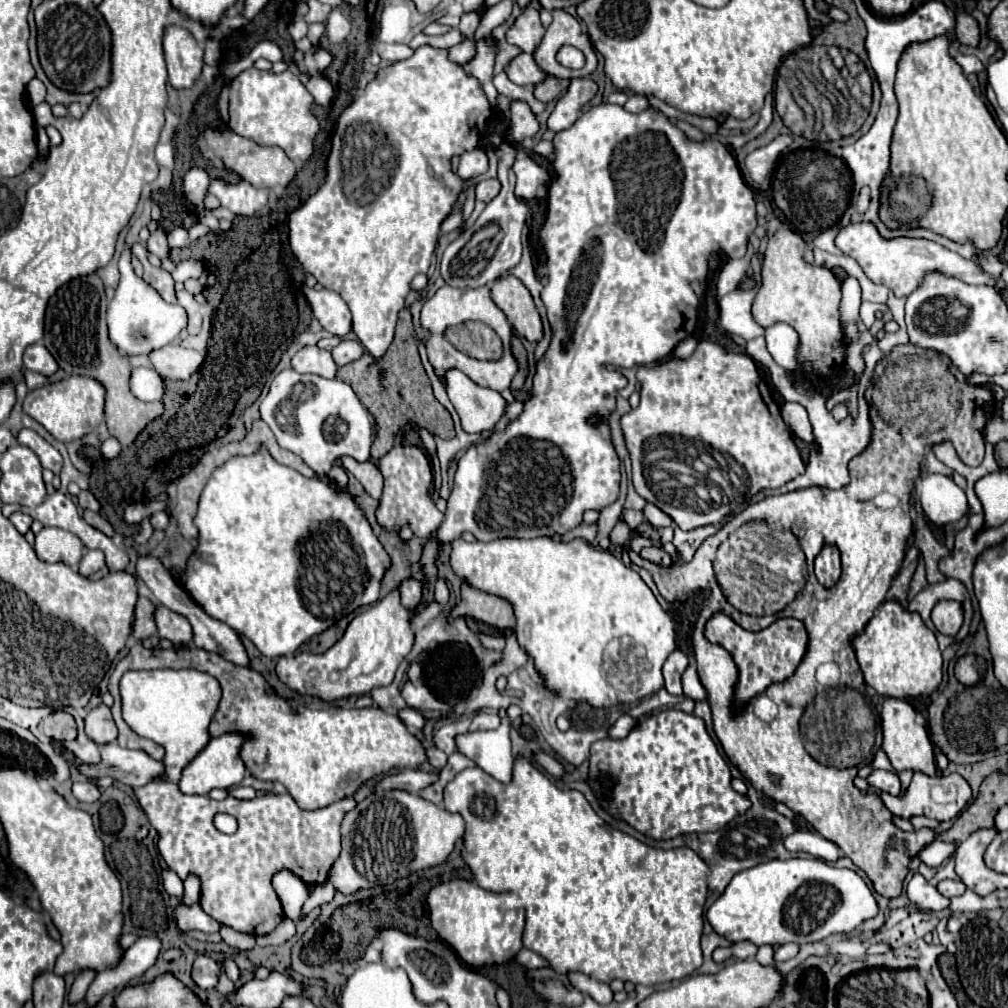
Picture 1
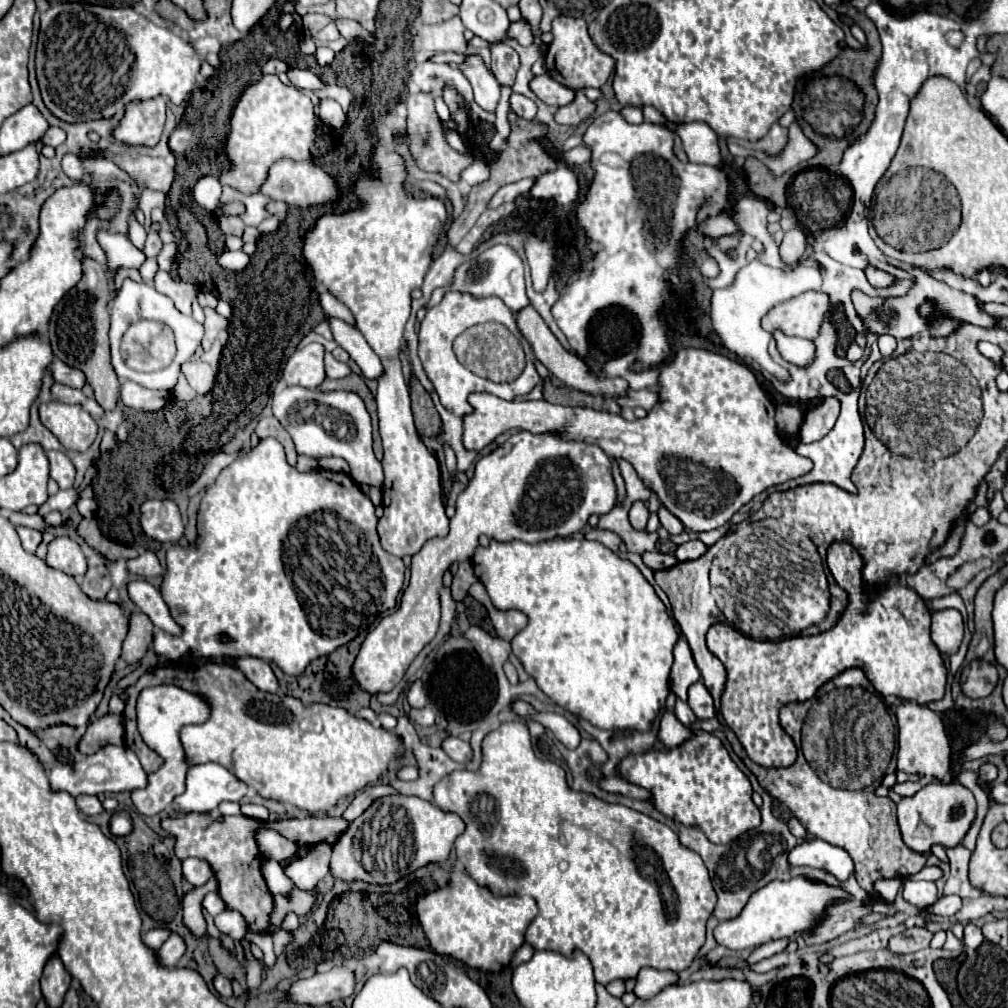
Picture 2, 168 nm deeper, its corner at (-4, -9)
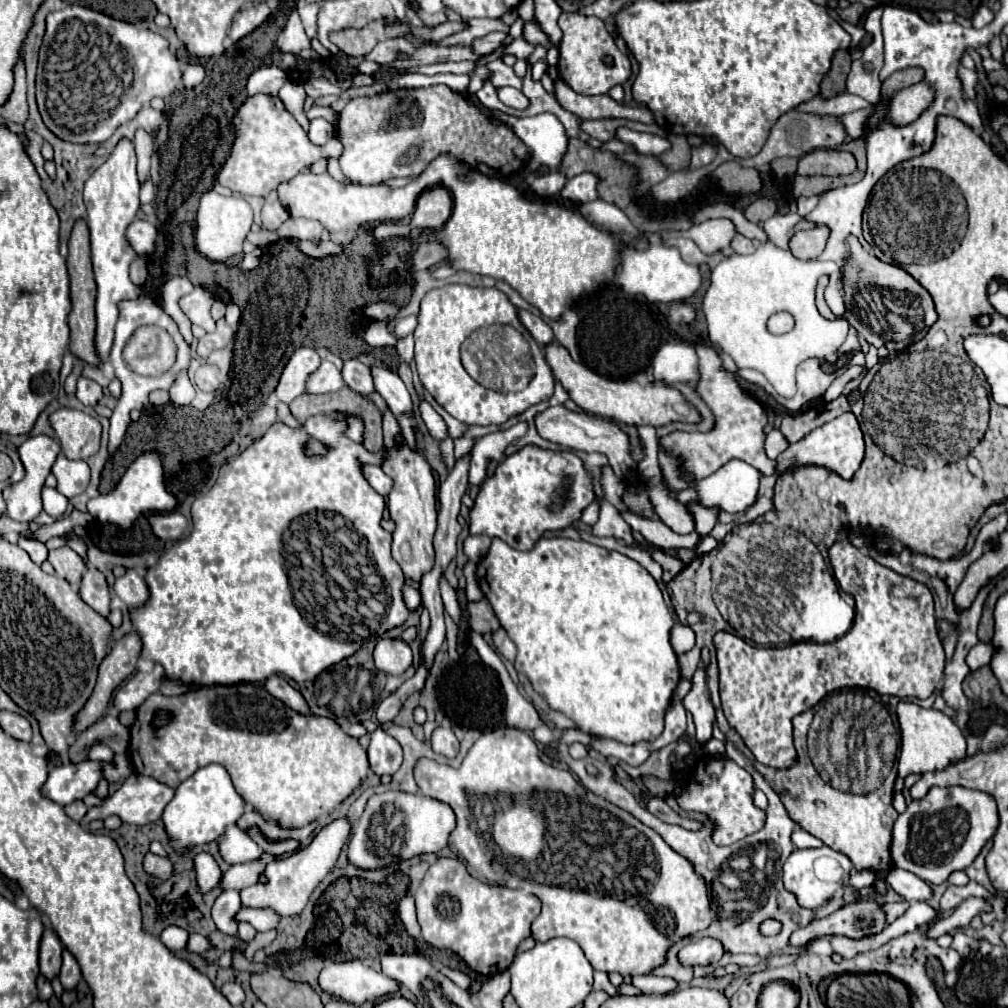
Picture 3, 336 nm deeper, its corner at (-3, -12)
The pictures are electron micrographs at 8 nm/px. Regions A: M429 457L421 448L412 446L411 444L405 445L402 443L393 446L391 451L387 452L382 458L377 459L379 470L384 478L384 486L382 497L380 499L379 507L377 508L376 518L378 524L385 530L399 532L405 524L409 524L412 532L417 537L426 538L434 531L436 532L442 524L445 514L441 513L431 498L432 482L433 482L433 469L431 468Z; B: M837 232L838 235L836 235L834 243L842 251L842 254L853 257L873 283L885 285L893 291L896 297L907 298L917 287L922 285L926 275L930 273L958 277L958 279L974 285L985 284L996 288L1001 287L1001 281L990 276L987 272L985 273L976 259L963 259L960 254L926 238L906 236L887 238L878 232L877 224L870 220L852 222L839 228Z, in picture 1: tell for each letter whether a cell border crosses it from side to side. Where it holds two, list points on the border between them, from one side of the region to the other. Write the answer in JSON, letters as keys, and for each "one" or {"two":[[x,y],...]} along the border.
{"A":"one","B":"one"}

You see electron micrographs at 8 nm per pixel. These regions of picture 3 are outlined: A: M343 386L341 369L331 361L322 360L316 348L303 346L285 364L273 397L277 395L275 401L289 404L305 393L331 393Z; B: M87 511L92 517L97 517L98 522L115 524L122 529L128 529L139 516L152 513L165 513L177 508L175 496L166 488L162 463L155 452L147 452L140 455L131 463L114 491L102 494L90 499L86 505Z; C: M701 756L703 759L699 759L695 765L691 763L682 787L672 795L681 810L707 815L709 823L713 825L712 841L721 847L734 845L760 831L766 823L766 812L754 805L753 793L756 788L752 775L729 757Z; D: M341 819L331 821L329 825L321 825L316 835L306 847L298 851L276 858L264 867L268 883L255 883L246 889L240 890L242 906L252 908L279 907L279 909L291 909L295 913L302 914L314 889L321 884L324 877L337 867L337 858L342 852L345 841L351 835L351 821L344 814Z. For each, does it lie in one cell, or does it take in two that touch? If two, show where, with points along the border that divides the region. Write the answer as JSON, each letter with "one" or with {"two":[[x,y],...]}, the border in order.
{"A":{"two":[[322,360],[307,379],[306,390],[308,392]]},"B":"one","C":"one","D":"one"}

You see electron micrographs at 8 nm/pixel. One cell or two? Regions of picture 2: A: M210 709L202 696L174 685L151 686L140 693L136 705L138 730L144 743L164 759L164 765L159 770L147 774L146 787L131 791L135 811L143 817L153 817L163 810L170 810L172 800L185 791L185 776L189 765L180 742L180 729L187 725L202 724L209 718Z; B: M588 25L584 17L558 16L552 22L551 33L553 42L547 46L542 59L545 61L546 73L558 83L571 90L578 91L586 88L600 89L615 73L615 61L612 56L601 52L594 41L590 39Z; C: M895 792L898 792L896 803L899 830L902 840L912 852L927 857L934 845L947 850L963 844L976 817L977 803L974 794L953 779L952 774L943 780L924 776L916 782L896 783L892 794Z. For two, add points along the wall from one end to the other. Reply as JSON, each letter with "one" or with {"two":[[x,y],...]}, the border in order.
{"A":"one","B":"one","C":{"two":[[952,778],[948,782],[928,783],[911,796],[901,796],[898,798]]}}

